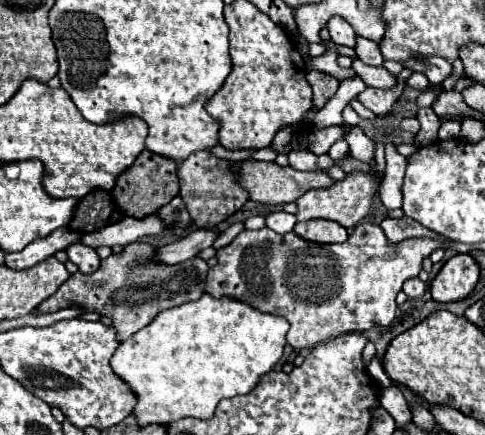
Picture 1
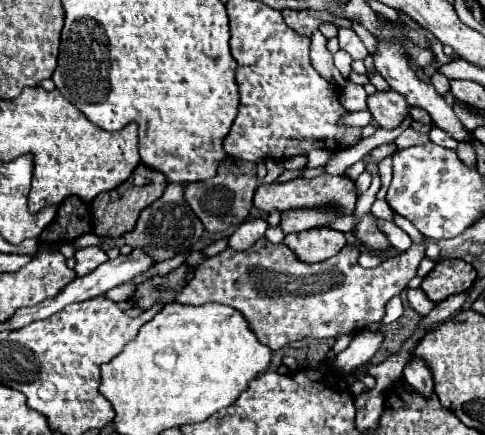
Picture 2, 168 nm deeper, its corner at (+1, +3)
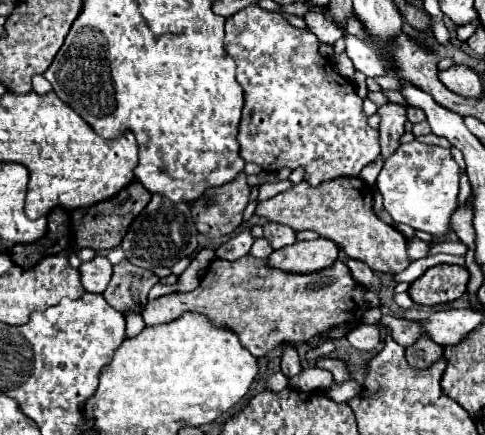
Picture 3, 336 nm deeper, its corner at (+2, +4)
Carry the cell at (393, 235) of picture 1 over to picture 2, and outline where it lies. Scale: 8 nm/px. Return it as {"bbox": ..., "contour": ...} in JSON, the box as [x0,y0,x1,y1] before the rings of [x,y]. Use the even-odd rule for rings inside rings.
{"bbox":[359,252,383,268],"contour":[[[363,252],[359,257],[359,264],[364,268],[375,268],[382,263],[383,255],[374,252]]]}

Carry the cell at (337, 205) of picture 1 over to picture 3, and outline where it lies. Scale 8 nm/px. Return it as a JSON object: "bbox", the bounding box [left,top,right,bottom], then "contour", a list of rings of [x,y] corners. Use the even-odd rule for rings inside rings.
{"bbox":[264,222,296,250],"contour":[[[268,222],[264,224],[264,238],[270,242],[272,250],[280,250],[296,242],[296,232],[288,230],[286,226],[276,226],[274,222]]]}

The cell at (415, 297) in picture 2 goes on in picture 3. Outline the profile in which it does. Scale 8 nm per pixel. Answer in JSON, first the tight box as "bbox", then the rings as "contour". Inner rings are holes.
{"bbox":[406,336,444,368],"contour":[[[426,336],[418,338],[416,344],[406,348],[406,360],[410,366],[416,366],[416,368],[430,366],[432,362],[436,362],[436,358],[440,358],[440,354],[444,354],[444,350]]]}

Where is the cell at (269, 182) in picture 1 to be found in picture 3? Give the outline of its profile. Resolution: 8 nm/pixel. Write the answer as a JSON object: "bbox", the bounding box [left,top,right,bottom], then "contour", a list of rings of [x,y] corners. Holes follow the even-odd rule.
{"bbox":[256,178,412,272],"contour":[[[336,178],[336,182],[324,182],[324,186],[316,188],[306,186],[306,182],[300,182],[298,186],[266,202],[260,202],[256,206],[256,214],[264,216],[270,222],[284,224],[296,232],[312,230],[318,236],[336,242],[348,258],[366,262],[374,272],[402,272],[412,262],[406,254],[408,240],[396,228],[388,226],[393,225],[394,221],[386,210],[382,209],[378,216],[374,214],[372,194],[372,188],[360,178]]]}

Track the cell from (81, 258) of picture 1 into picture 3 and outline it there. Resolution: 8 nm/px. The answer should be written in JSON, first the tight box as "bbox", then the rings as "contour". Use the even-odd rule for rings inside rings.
{"bbox":[80,256,112,294],"contour":[[[96,256],[92,262],[84,262],[80,266],[80,276],[86,292],[102,294],[112,278],[112,264],[104,256]]]}

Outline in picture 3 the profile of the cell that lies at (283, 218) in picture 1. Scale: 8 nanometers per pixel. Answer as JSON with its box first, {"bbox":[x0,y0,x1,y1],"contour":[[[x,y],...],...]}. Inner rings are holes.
{"bbox":[248,238,272,260],"contour":[[[258,238],[258,240],[252,244],[252,248],[250,248],[248,254],[254,256],[254,258],[260,258],[260,260],[266,260],[266,258],[272,254],[272,248],[268,246],[268,240],[266,240],[266,238]]]}

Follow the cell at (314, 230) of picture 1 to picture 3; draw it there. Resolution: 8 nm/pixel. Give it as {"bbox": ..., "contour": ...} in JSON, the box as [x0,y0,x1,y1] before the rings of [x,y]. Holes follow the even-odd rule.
{"bbox":[266,238,338,274],"contour":[[[316,238],[310,242],[294,242],[284,250],[274,250],[266,266],[278,268],[290,274],[312,274],[324,268],[330,268],[338,258],[338,246],[332,240]]]}

